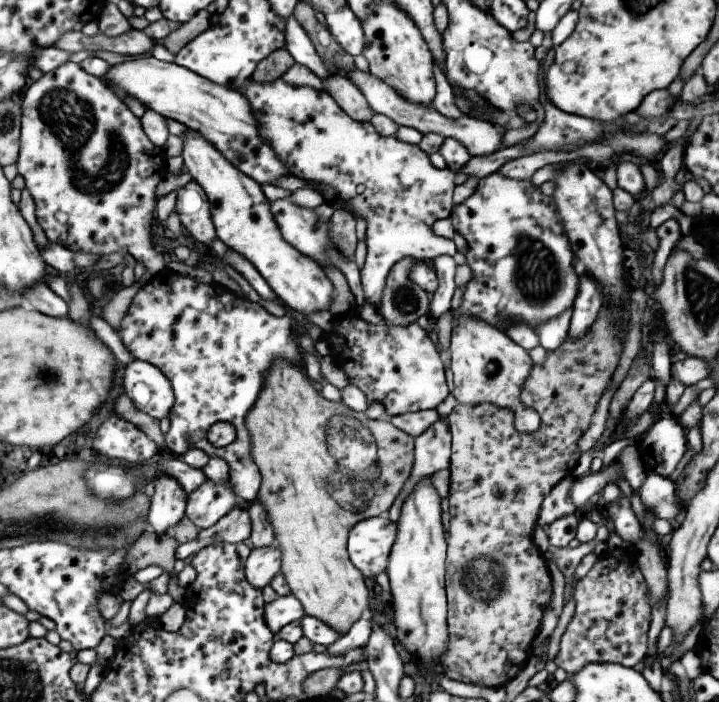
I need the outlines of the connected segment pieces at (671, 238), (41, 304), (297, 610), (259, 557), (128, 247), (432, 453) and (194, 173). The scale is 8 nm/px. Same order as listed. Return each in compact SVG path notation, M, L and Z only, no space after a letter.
M668 219L656 230L659 245L655 250L652 265L652 276L655 287L658 287L663 280L663 271L671 250L681 237L681 228L675 219Z
M37 282L23 292L25 305L28 308L44 313L45 315L58 318L68 317L69 306L44 282Z
M292 594L277 597L272 602L265 603L263 610L264 622L275 635L283 626L295 620L301 620L304 615L302 603Z
M276 545L272 547L253 548L245 562L246 580L258 590L281 572L281 552Z
M72 62L60 65L52 72L44 73L44 76L37 81L29 82L20 95L19 101L21 105L21 135L16 165L18 174L21 174L25 180L25 188L28 188L28 192L34 200L37 222L42 227L47 239L73 253L90 253L109 257L130 253L138 263L144 264L153 275L166 270L169 266L164 264L162 254L157 252L150 232L152 223L155 221L155 206L158 200L156 188L169 173L169 166L167 156L163 153L163 147L155 147L152 144L142 128L141 119L128 109L123 99L114 93L103 79L88 74L80 65Z
M438 419L420 436L415 437L414 464L408 480L387 512L391 521L397 522L402 506L415 486L440 469L448 469L451 459L451 430L449 423Z
M190 131L182 138L184 168L206 193L217 237L230 249L247 258L264 277L283 304L302 314L328 310L334 285L322 267L296 250L282 235L271 211L271 204L258 184L240 172L201 134Z

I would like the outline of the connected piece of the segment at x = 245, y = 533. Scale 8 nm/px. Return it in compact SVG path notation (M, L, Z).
M238 501L218 522L207 529L201 529L200 534L190 542L178 545L175 555L178 560L197 553L202 547L227 542L238 544L248 542L251 537L251 516L249 510L252 503Z

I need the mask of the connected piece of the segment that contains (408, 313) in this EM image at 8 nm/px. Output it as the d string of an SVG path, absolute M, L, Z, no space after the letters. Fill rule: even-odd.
M402 257L389 270L378 306L388 325L408 326L424 314L430 316L431 295L410 278L417 260Z

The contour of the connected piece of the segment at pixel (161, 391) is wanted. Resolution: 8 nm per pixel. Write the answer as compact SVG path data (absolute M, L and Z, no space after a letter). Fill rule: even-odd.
M135 359L124 370L123 388L138 410L152 418L166 418L175 403L170 380L153 364Z

